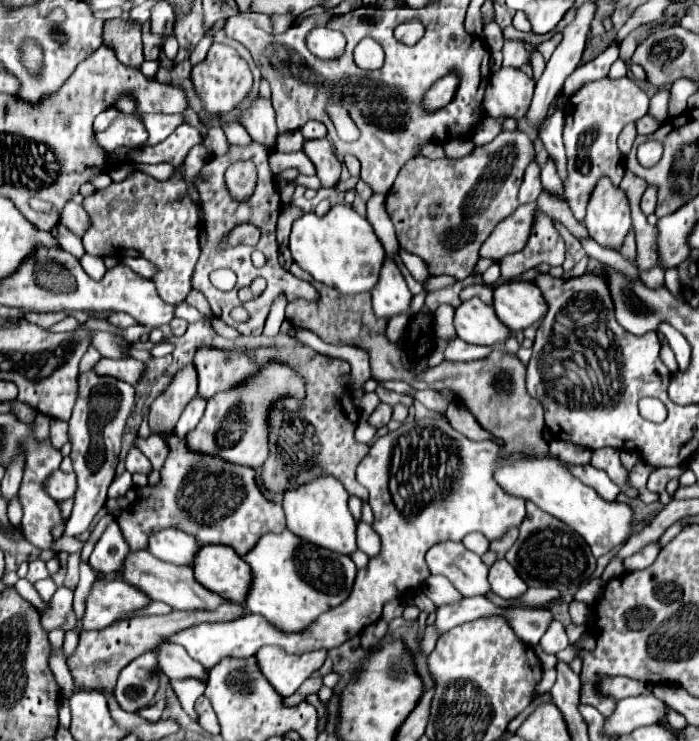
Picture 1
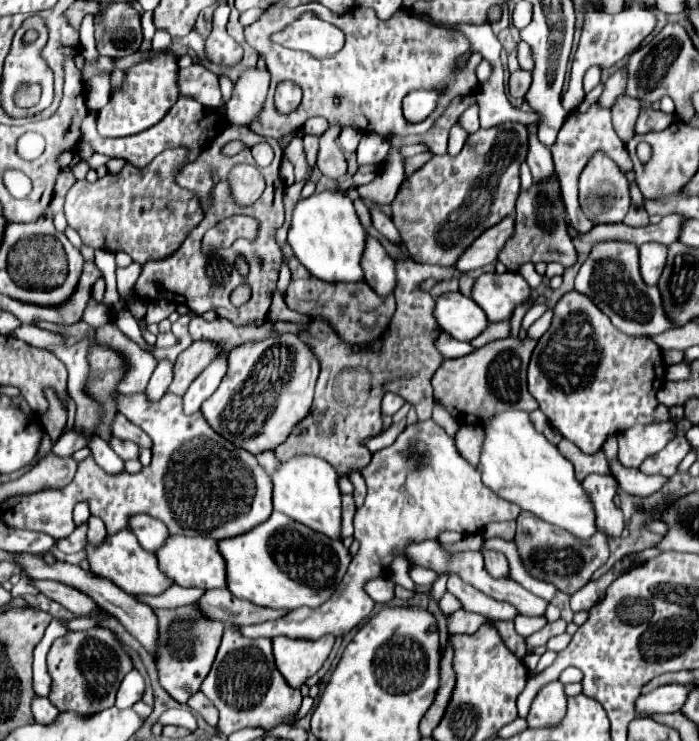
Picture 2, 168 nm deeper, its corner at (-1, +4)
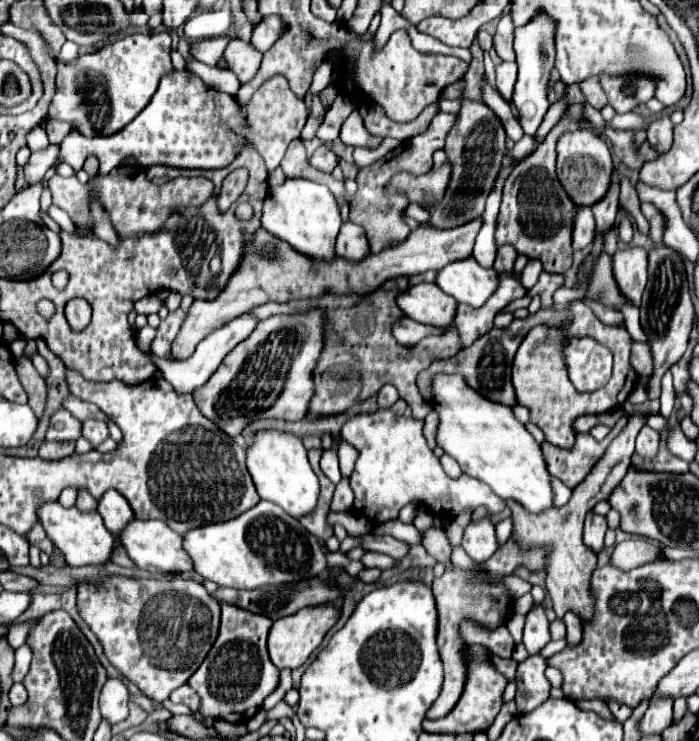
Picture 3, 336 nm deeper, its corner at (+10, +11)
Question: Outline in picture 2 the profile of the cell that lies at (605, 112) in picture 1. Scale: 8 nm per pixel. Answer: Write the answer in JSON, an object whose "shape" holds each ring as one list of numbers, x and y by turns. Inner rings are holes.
{"shape":[[595,104,585,114,579,114,577,110,571,112,569,118,567,118,567,122,559,130,559,136,557,136,555,144,551,146,551,154,553,154,553,162,555,162,555,174,559,176,559,182,561,182,561,192,563,192,563,202,565,202,565,208,567,208,569,224,579,234,587,234,595,226,587,216,583,216,583,210,579,208,579,200,577,200,577,180,579,180,579,174,585,168,587,160,591,158,591,154,597,152,597,150,601,150,609,158,613,158,623,172,629,172,633,168,631,158,627,156,625,144,619,140,619,136,613,130,611,110,603,110,603,108,599,108]]}

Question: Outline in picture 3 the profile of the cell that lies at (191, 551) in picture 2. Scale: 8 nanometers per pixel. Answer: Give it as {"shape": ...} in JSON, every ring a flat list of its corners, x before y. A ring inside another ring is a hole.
{"shape":[[136,519,124,529,124,535,120,535,120,543,124,545,128,557,144,571,150,571,150,573,192,573,194,571,194,563,182,547,184,537,168,529,164,521]]}

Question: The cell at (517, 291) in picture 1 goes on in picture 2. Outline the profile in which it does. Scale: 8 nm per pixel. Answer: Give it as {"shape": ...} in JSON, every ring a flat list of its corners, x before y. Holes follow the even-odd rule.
{"shape":[[485,272,471,288,471,300,483,308,489,322,505,320,519,304,527,302,529,298,531,288,517,272]]}

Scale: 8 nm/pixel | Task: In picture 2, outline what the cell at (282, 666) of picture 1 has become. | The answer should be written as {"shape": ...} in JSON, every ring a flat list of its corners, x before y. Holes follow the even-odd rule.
{"shape":[[275,636,275,664,287,684,291,684,291,688,299,688,323,666,333,644,335,636,321,636,319,640,291,640,287,636]]}

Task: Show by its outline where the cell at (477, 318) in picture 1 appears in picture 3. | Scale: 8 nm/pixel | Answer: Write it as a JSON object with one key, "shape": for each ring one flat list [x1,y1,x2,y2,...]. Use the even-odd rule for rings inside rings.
{"shape":[[420,283,408,287,398,297,398,305,410,319,436,327,452,325,458,309,456,299,446,295,436,283]]}

